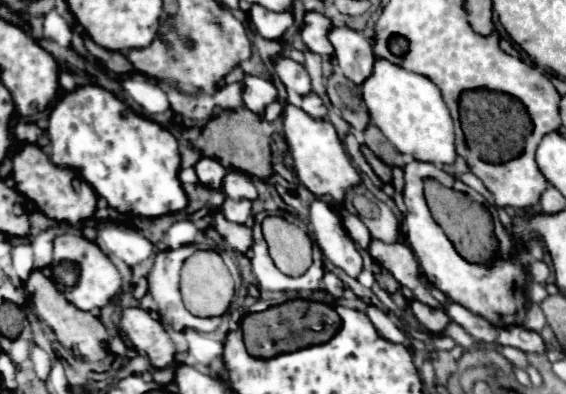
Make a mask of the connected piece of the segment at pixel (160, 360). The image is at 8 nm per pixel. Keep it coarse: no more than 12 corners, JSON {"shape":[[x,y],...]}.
{"shape":[[140,308],[122,312],[120,330],[154,368],[172,366],[174,344]]}

